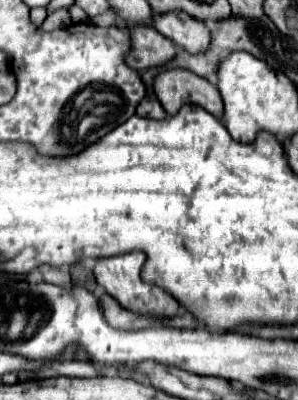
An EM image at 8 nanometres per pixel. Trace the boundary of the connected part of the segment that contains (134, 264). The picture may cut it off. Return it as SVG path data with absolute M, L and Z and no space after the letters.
M127 252L121 256L111 256L111 258L97 258L95 260L95 280L101 284L107 294L111 294L121 306L133 308L133 312L153 312L153 314L173 314L179 308L179 302L165 292L159 286L151 286L141 278L141 266L145 264L145 254L143 252Z

